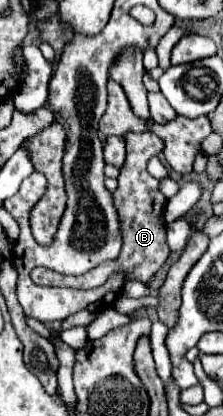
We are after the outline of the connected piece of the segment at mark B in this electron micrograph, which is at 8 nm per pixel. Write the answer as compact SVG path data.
M151 130L145 132L129 132L125 134L127 142L127 158L121 166L119 174L119 188L115 190L115 208L119 212L119 222L123 230L123 250L121 256L115 261L101 264L83 275L68 276L43 267L34 268L31 271L31 278L39 286L65 287L77 289L92 289L101 286L115 272L125 276L125 282L139 280L143 284L149 284L149 280L155 276L155 272L165 264L169 258L169 248L165 242L165 224L161 220L161 214L165 210L167 198L159 194L159 180L155 180L147 172L147 160L155 154L159 154L165 148L165 142L151 134Z

